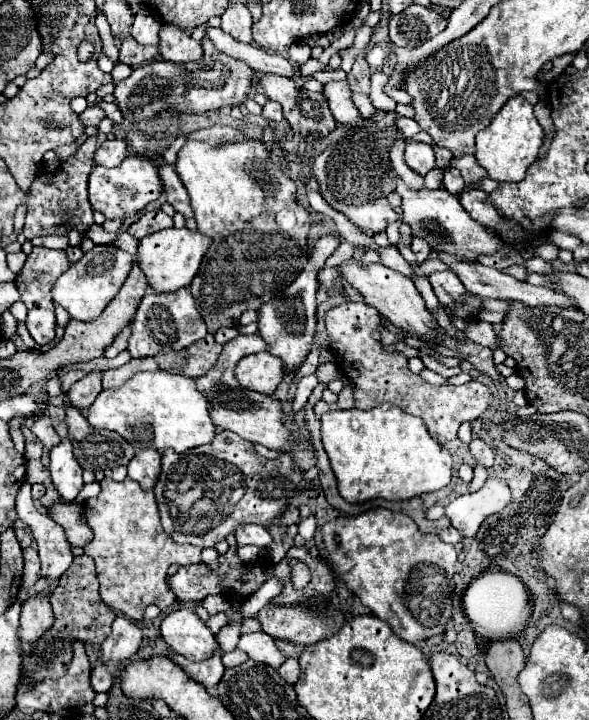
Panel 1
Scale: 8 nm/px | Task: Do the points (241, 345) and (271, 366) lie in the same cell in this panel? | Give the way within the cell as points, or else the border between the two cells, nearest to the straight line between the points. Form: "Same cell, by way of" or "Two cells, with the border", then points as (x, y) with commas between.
Two cells, with the border (267, 351), (241, 357), (234, 370), (234, 374), (238, 382), (246, 390), (253, 390), (260, 394), (273, 396)

